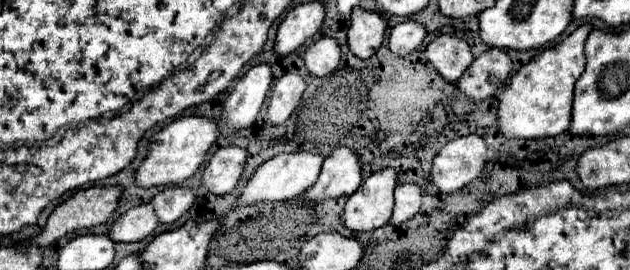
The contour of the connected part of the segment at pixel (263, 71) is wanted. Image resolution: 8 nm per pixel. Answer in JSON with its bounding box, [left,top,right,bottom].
[223,64,273,130]

